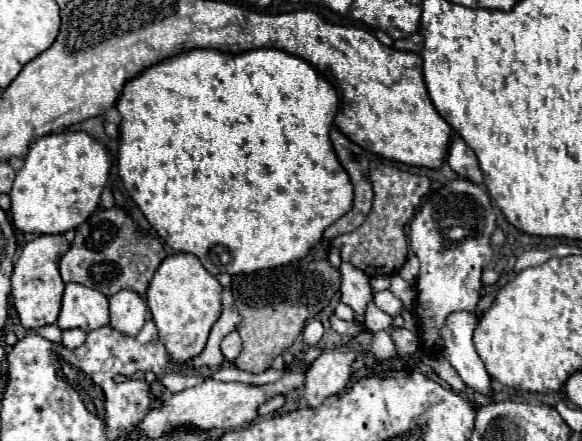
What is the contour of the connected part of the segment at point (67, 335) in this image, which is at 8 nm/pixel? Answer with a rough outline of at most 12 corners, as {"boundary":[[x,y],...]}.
{"boundary":[[80,328],[62,332],[62,346],[74,350],[86,340]]}

